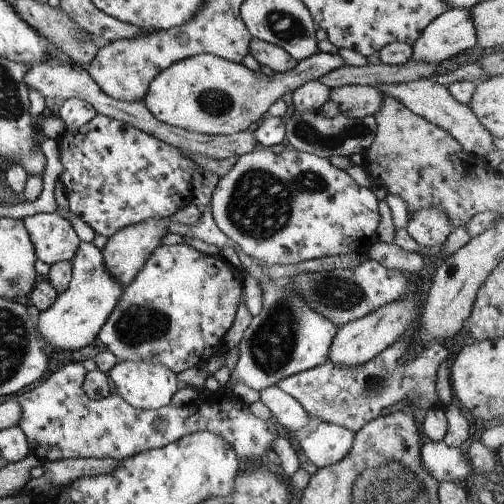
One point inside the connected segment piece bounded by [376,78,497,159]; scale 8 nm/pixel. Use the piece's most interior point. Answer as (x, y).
(430, 100)

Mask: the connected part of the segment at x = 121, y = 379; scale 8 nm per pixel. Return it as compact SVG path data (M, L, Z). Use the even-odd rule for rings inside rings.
M118 361L111 370L109 378L117 395L137 410L157 410L169 405L171 396L177 392L176 374L161 363L153 361Z

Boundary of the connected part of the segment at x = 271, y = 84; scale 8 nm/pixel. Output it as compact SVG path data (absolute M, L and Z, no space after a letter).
M315 52L291 70L267 76L247 69L243 64L229 62L211 53L201 53L178 60L151 80L143 97L145 108L155 120L175 128L205 135L232 135L247 130L255 120L266 115L267 109L284 94L345 64L338 54Z

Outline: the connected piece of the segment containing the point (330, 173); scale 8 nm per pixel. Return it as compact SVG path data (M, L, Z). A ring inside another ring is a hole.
M285 149L282 152L271 152L271 150L255 150L255 152L242 154L236 159L233 167L222 177L218 178L215 188L212 191L208 206L212 214L213 222L217 228L231 240L232 244L237 246L243 254L249 258L265 262L267 265L273 264L297 264L303 260L312 260L325 256L335 256L342 252L364 253L370 249L370 246L378 241L377 224L379 224L379 211L377 210L378 201L369 188L359 187L344 170L333 167L328 159L319 158L314 154L302 153L293 149Z

